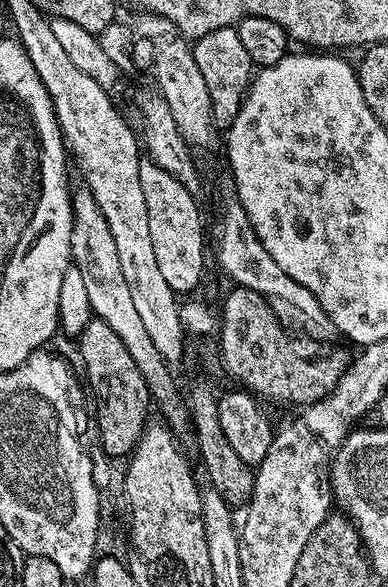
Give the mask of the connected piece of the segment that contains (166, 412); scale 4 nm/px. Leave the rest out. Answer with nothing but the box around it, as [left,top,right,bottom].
[71,186,191,434]

